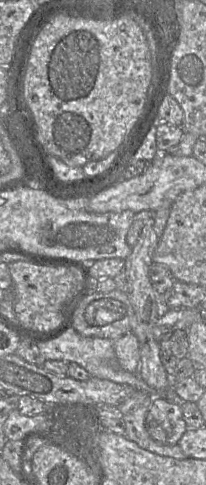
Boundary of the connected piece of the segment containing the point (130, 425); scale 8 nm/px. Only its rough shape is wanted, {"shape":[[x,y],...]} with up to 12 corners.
{"shape":[[136,390],[118,406],[125,436],[142,449],[179,460],[178,444],[159,444],[145,419],[153,398]]}

